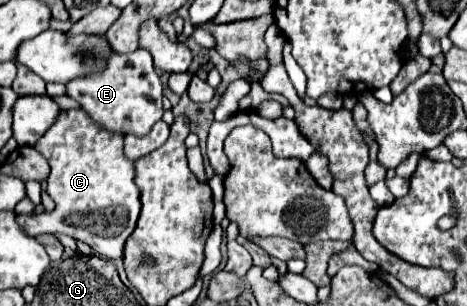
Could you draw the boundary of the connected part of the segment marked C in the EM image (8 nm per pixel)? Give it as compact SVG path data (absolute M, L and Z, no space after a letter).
M80 109L60 111L60 115L56 117L56 123L52 123L52 127L34 145L34 149L40 155L44 155L50 165L46 191L56 203L56 209L52 213L40 213L40 215L18 215L16 223L24 227L24 233L32 237L42 233L64 233L74 237L76 241L88 243L98 255L106 259L122 259L124 243L134 231L136 219L140 213L140 191L134 185L134 163L124 155L122 139L124 139L122 135L100 129Z

